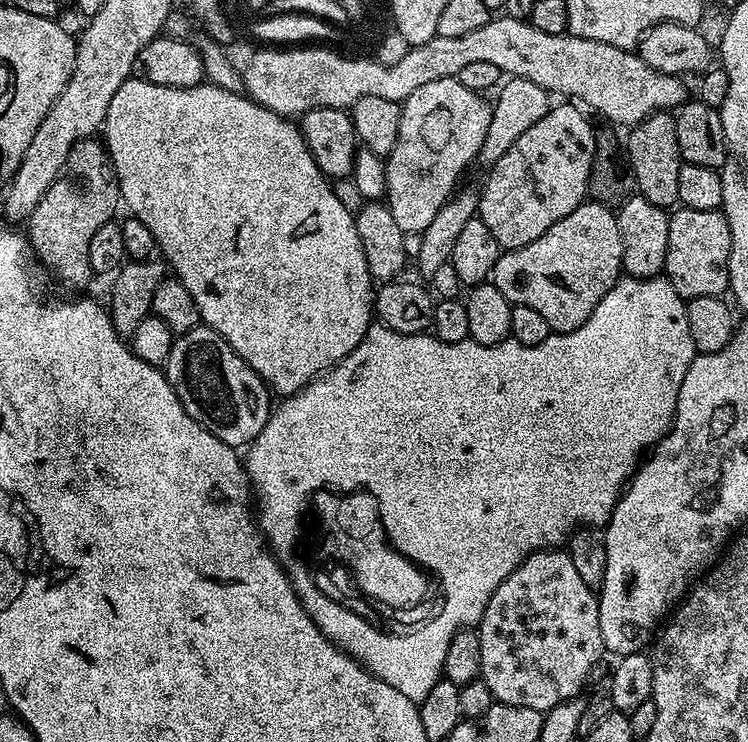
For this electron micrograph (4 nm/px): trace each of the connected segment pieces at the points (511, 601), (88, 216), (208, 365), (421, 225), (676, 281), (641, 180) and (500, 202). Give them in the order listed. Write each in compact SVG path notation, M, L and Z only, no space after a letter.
M567 551L531 552L490 594L486 610L478 625L482 646L479 679L490 686L493 701L510 706L530 706L530 710L547 713L554 706L581 695L592 667L605 655L602 630L598 626L600 602L597 593L578 574Z
M89 138L76 144L66 165L67 175L76 180L61 178L52 184L30 217L30 243L45 269L52 268L64 284L84 288L94 273L90 266L90 241L98 229L113 219L116 207L121 207L120 183L108 149L99 139Z
M201 326L173 339L166 375L186 414L214 438L237 450L262 434L274 411L274 396L264 380L212 328Z
M451 76L438 78L438 82L426 82L426 86L414 90L414 94L400 104L398 142L394 142L394 150L386 158L386 203L390 214L394 214L394 222L398 222L398 230L421 234L457 191L460 175L473 166L490 129L493 105L484 99L481 93L462 86L459 78Z
M680 206L669 215L668 221L670 242L666 246L663 275L670 286L678 290L685 302L703 296L724 296L729 291L728 263L732 239L723 211L694 210Z
M655 112L629 132L626 158L637 193L659 208L668 210L675 207L679 203L678 177L683 164L678 150L675 117L668 112Z
M560 103L564 104L552 106L544 117L510 146L502 158L498 158L487 173L489 176L484 188L479 189L478 219L486 222L486 227L490 229L490 234L494 234L501 249L521 248L534 242L534 238L542 238L542 234L546 234L546 230L550 230L554 222L566 218L566 214L585 203L588 196L589 174L598 138L575 103Z

